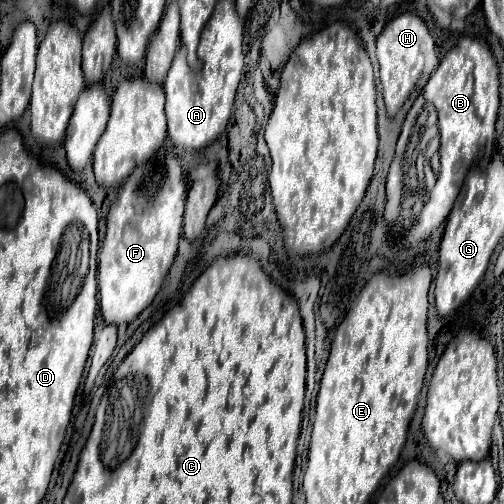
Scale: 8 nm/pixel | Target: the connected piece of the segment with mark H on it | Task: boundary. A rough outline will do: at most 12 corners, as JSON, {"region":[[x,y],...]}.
{"region":[[406,12],[376,42],[388,116],[416,86],[434,40]]}

